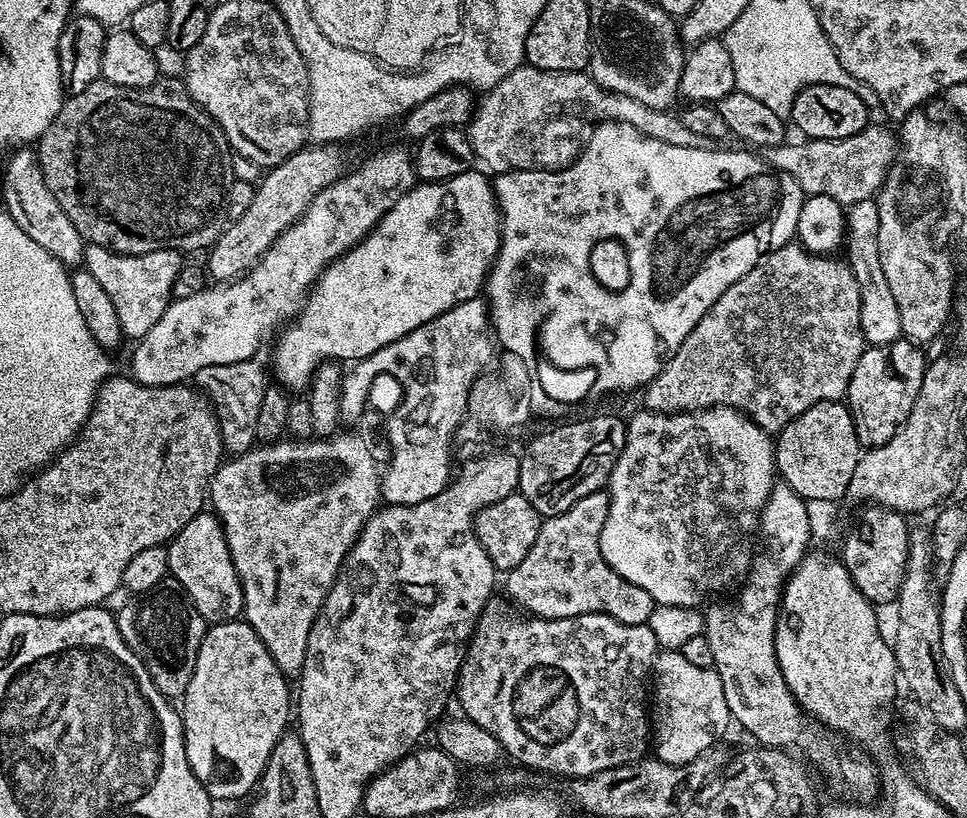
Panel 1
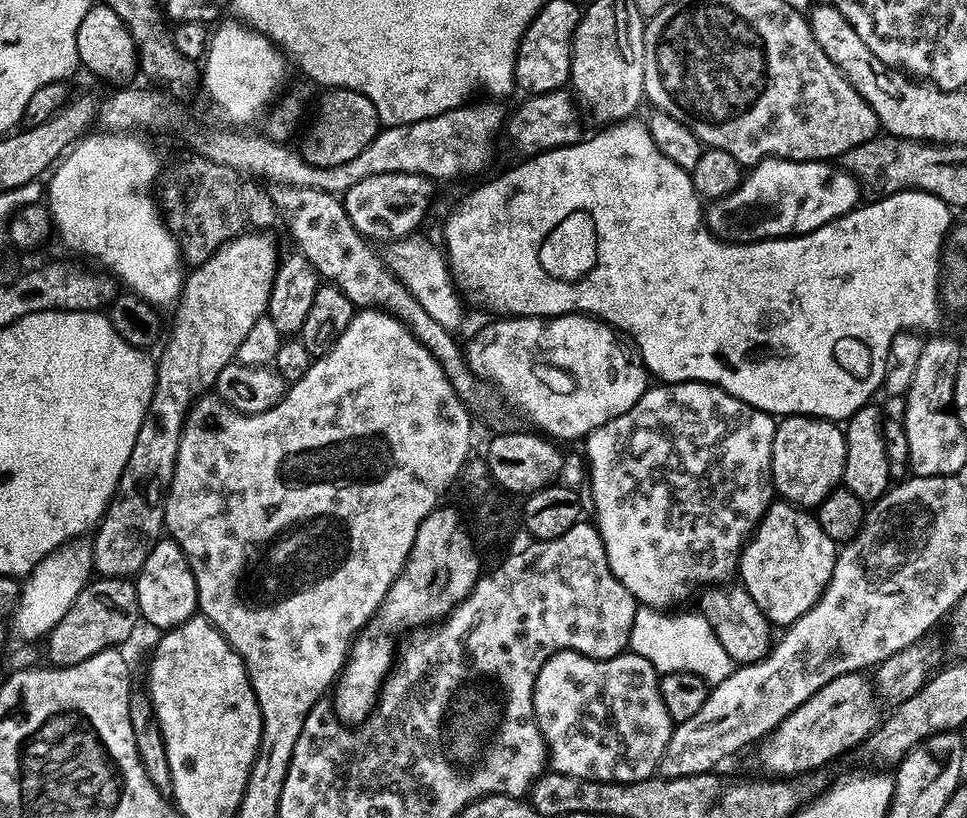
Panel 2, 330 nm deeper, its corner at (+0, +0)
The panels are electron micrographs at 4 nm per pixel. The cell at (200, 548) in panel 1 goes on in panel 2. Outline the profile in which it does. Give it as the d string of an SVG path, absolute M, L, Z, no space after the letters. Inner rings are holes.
M162 538L146 554L140 571L134 577L141 621L153 624L159 630L177 628L192 619L198 612L198 586L188 555L170 538Z

